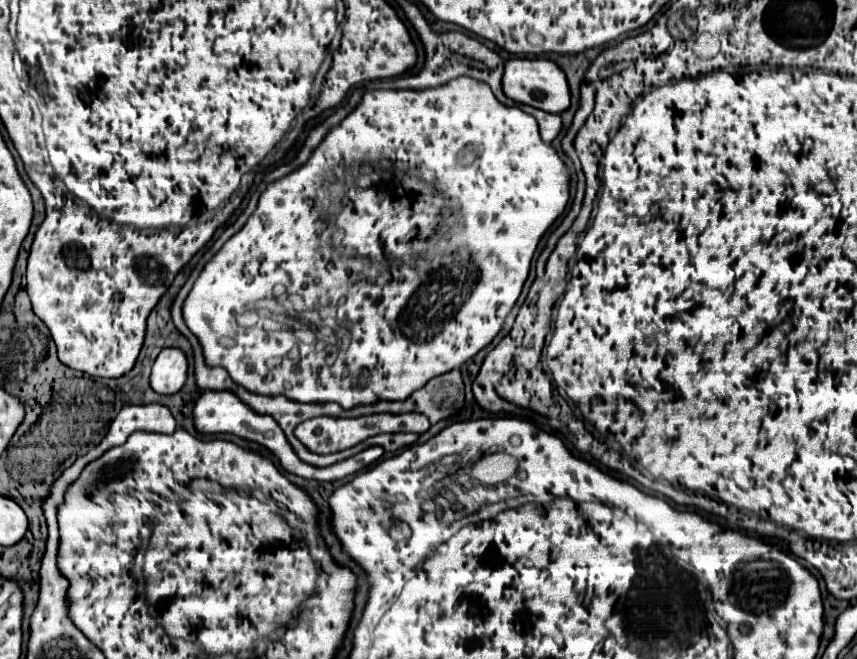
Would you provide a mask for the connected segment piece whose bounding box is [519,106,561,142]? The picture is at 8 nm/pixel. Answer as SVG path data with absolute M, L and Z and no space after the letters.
M519 106L519 108L537 120L541 140L551 142L559 134L559 130L561 130L561 116L559 114L547 114L547 112L541 112L541 110L531 108L531 106Z

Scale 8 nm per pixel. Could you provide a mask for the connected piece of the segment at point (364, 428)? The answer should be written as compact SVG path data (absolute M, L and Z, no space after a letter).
M405 412L405 414L369 414L359 418L333 418L333 416L317 416L311 420L305 420L297 426L295 436L313 452L317 454L331 454L345 448L351 448L371 436L383 434L383 432L415 432L423 434L431 426L429 418L421 412Z

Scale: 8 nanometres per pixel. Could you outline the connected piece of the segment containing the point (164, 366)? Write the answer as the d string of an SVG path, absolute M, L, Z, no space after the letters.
M163 348L151 370L151 388L159 394L175 394L187 378L187 356L181 348Z

